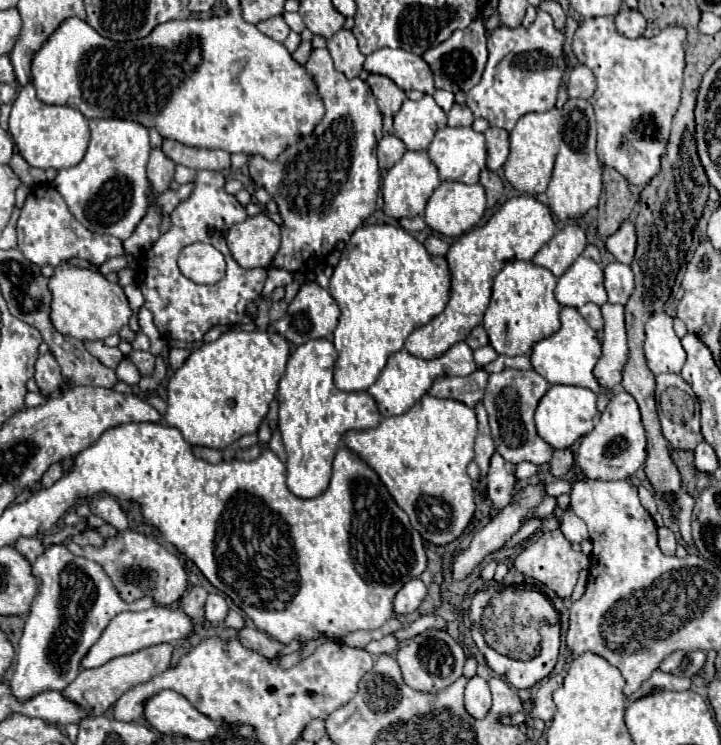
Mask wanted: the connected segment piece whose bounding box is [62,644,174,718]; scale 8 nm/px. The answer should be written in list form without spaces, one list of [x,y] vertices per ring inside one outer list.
[[[156,644],[144,650],[138,650],[134,654],[126,654],[126,656],[118,656],[110,662],[106,662],[100,668],[92,668],[92,670],[82,670],[64,690],[62,694],[70,700],[76,702],[78,706],[84,706],[90,710],[90,718],[94,716],[102,716],[126,690],[144,684],[148,680],[152,680],[156,674],[162,674],[164,670],[170,668],[170,658],[172,658],[172,644]]]

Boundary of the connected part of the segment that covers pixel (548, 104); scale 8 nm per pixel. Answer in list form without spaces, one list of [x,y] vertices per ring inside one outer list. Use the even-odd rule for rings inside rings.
[[[540,12],[536,20],[530,26],[518,26],[518,28],[506,28],[498,26],[494,32],[488,36],[488,64],[482,74],[482,80],[466,94],[466,106],[472,110],[476,118],[486,118],[492,128],[504,128],[512,130],[516,122],[528,114],[528,112],[546,112],[552,110],[556,104],[556,94],[566,70],[564,62],[564,30],[558,30],[550,18],[548,12]]]

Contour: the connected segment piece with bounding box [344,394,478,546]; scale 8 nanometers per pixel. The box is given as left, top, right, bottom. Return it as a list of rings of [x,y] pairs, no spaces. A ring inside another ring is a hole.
[[[426,394],[408,412],[384,418],[376,428],[360,432],[352,430],[344,434],[344,446],[348,446],[360,460],[364,460],[380,476],[380,480],[392,494],[394,502],[408,514],[412,528],[418,530],[426,542],[444,546],[454,542],[464,532],[476,510],[472,478],[466,472],[468,462],[474,460],[476,432],[478,422],[472,408],[456,400],[440,400]]]

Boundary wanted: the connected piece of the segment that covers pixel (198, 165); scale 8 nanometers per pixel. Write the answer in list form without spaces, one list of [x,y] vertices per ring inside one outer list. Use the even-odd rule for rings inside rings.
[[[174,140],[162,142],[164,154],[172,158],[174,164],[182,164],[192,170],[228,170],[230,168],[230,154],[224,150],[202,150],[202,148],[190,148]]]

